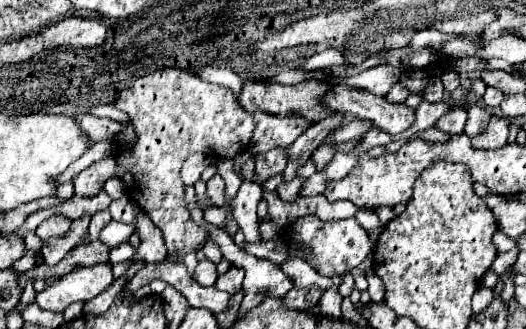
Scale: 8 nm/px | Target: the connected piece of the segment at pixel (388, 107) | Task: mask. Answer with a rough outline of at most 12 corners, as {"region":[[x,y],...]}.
{"region":[[337,85],[323,97],[335,111],[371,119],[389,135],[415,121],[415,109]]}

